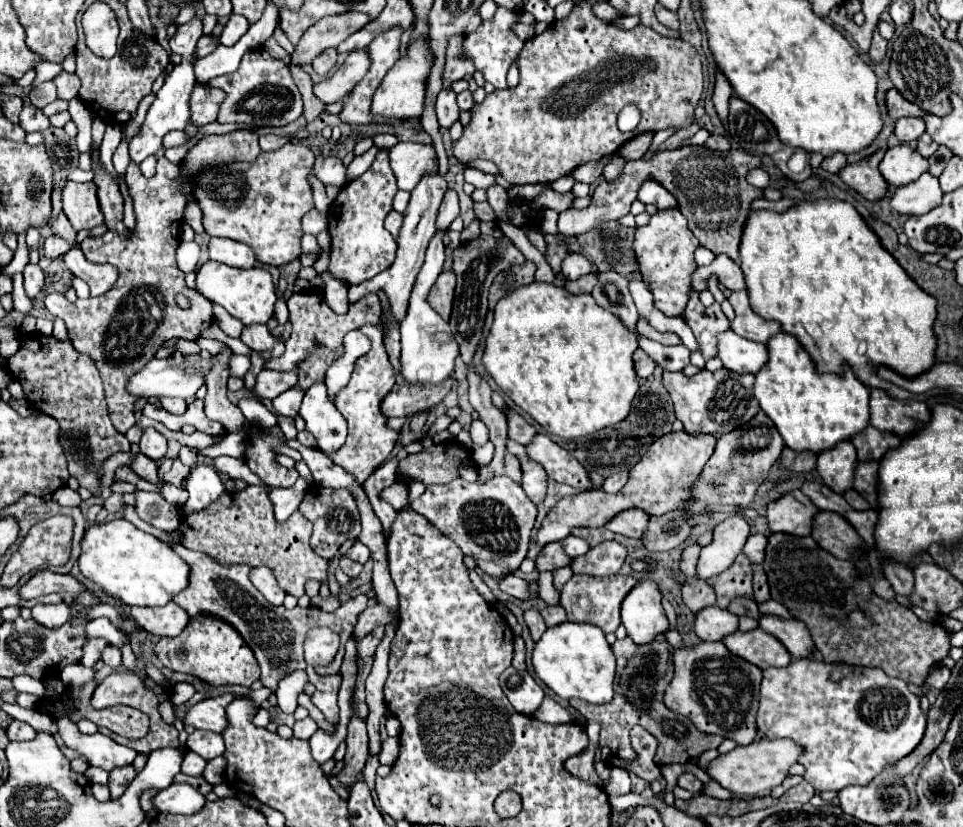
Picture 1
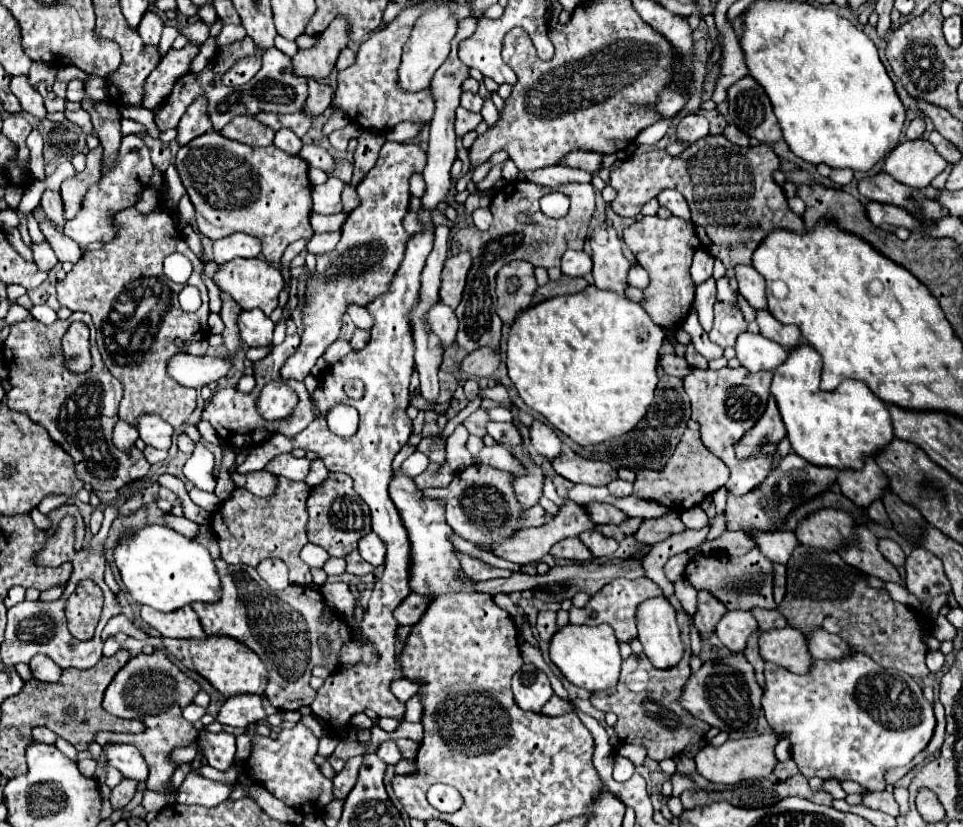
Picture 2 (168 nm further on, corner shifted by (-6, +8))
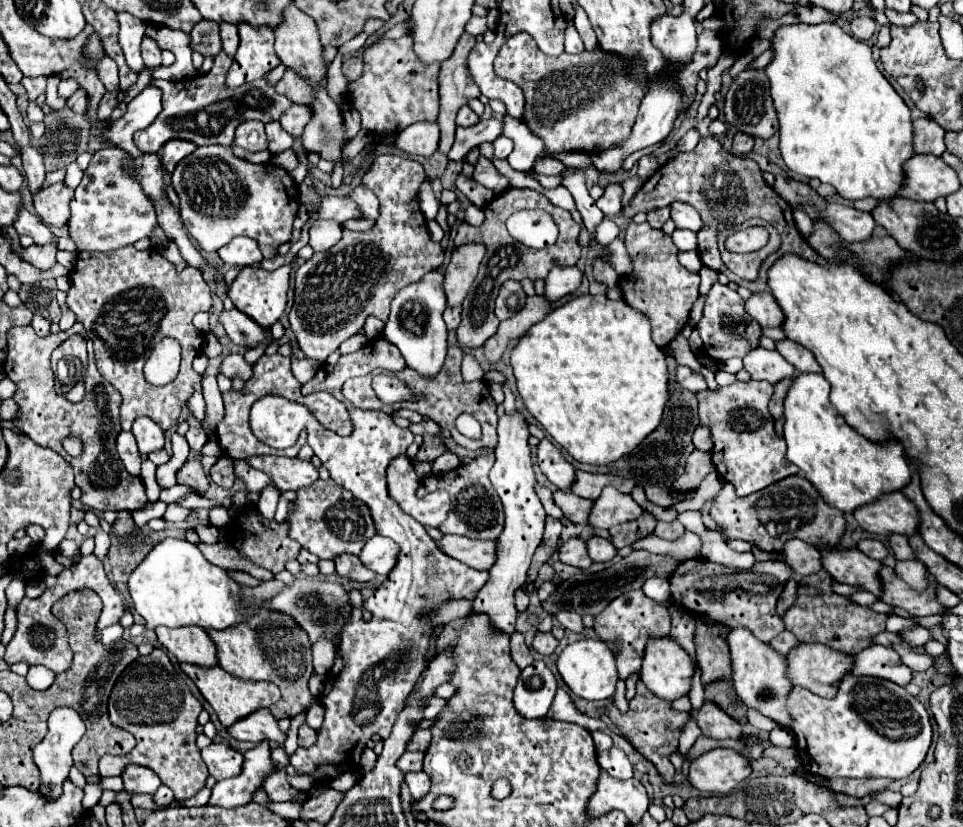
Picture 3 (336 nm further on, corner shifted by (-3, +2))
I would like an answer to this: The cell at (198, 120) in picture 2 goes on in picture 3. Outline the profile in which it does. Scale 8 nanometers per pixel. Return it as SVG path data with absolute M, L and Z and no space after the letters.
M167 141L161 149L161 157L163 157L163 167L171 173L175 169L175 165L189 153L193 153L197 149L197 145L193 145L193 141Z

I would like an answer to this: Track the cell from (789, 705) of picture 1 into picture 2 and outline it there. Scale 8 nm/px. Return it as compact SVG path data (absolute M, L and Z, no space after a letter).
M866 653L842 661L816 661L808 675L794 675L782 667L766 663L766 691L762 709L766 721L778 735L786 735L792 743L792 759L798 763L804 777L856 781L870 791L884 789L884 773L892 767L910 763L926 749L934 735L936 717L932 705L924 699L922 687L910 675L884 671Z

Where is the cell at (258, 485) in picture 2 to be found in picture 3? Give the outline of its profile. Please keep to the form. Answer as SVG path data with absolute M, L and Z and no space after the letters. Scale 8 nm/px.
M269 483L267 487L261 489L259 501L257 501L257 509L261 511L263 517L273 519L275 509L277 509L277 501L279 501L279 495L281 495L281 493L279 493L279 489L277 489L273 483Z

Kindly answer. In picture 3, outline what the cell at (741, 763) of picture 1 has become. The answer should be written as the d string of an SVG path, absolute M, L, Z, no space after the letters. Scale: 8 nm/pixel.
M711 749L689 765L689 783L699 791L727 795L751 775L751 765L735 749Z

